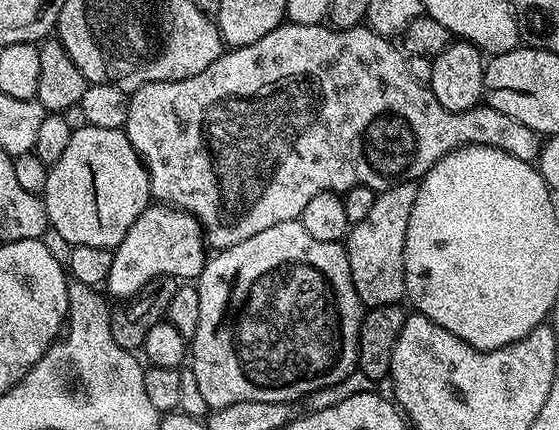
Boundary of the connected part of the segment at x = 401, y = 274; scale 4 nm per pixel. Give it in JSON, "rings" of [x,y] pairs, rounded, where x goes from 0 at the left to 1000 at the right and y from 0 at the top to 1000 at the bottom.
{"rings":[[[744,423],[716,426],[676,449],[671,458],[671,477],[664,477],[657,505],[649,505],[649,514],[633,519],[624,530],[624,544],[615,558],[614,572],[628,616],[628,653],[635,663],[635,681],[646,693],[646,702],[655,716],[717,705],[726,693],[725,544],[728,542],[728,514],[735,514],[735,486],[742,486],[746,437]]]}

